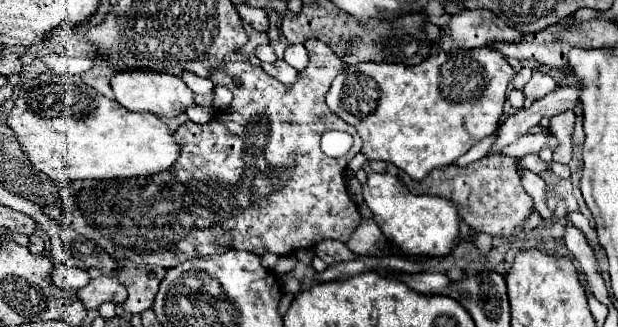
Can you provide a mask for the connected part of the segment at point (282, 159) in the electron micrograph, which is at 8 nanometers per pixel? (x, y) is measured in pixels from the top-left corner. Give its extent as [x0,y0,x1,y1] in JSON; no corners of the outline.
[56,39,362,269]

